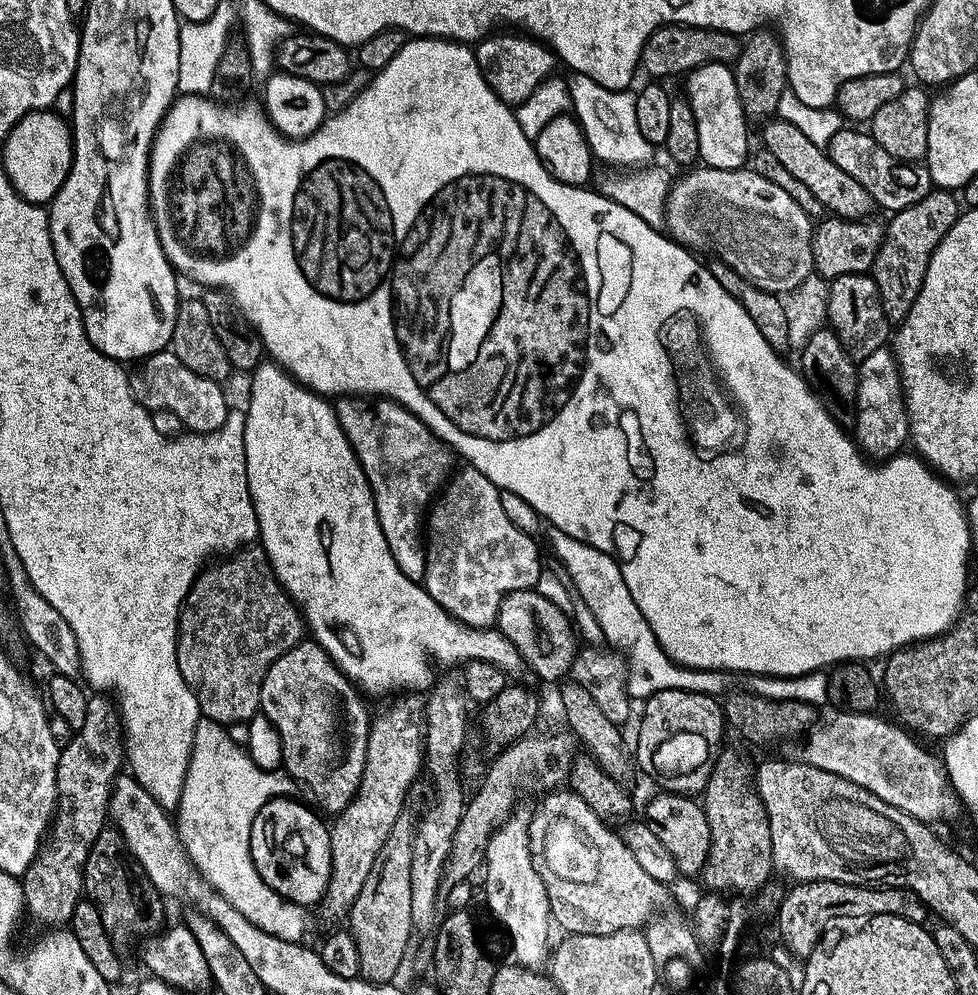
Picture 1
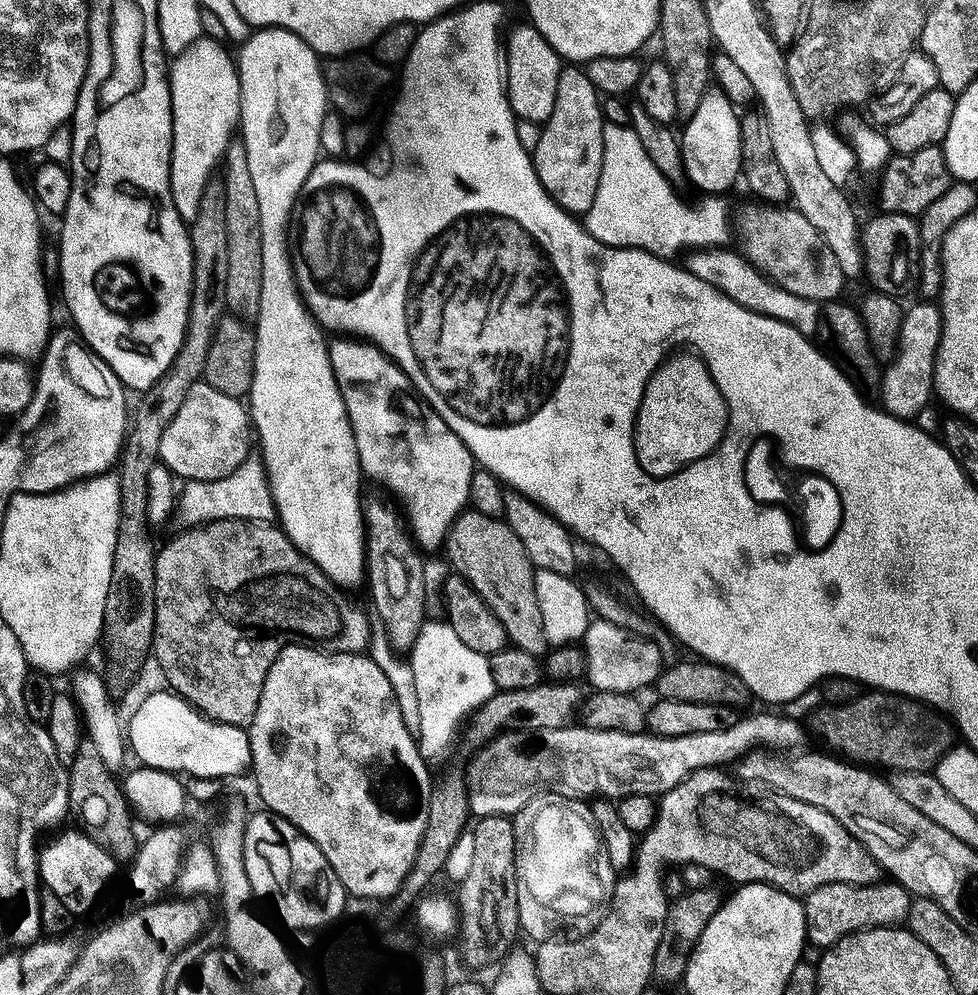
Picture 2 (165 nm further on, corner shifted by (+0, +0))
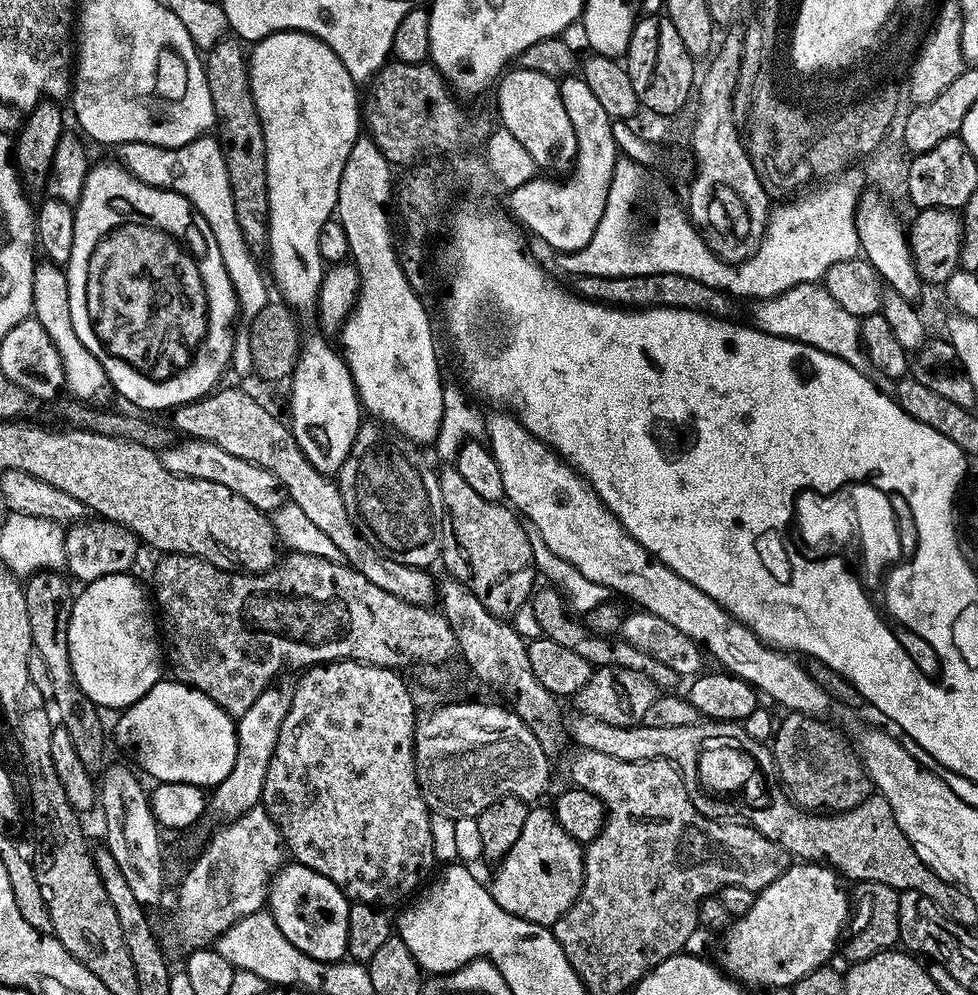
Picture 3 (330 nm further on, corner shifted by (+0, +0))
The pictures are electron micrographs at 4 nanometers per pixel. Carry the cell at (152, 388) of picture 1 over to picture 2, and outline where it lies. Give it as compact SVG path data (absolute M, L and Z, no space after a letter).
M199 382L190 390L175 420L165 430L160 460L175 477L184 478L186 482L220 481L245 464L251 457L251 448L254 448L254 430L249 409L241 401L214 390L206 382Z

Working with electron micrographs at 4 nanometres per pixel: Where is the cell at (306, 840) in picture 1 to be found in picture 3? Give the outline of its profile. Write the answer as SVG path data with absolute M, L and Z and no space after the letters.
M289 863L276 873L272 881L270 914L276 920L278 930L282 930L302 954L318 962L338 964L348 956L351 909L352 904L338 885L301 864Z

